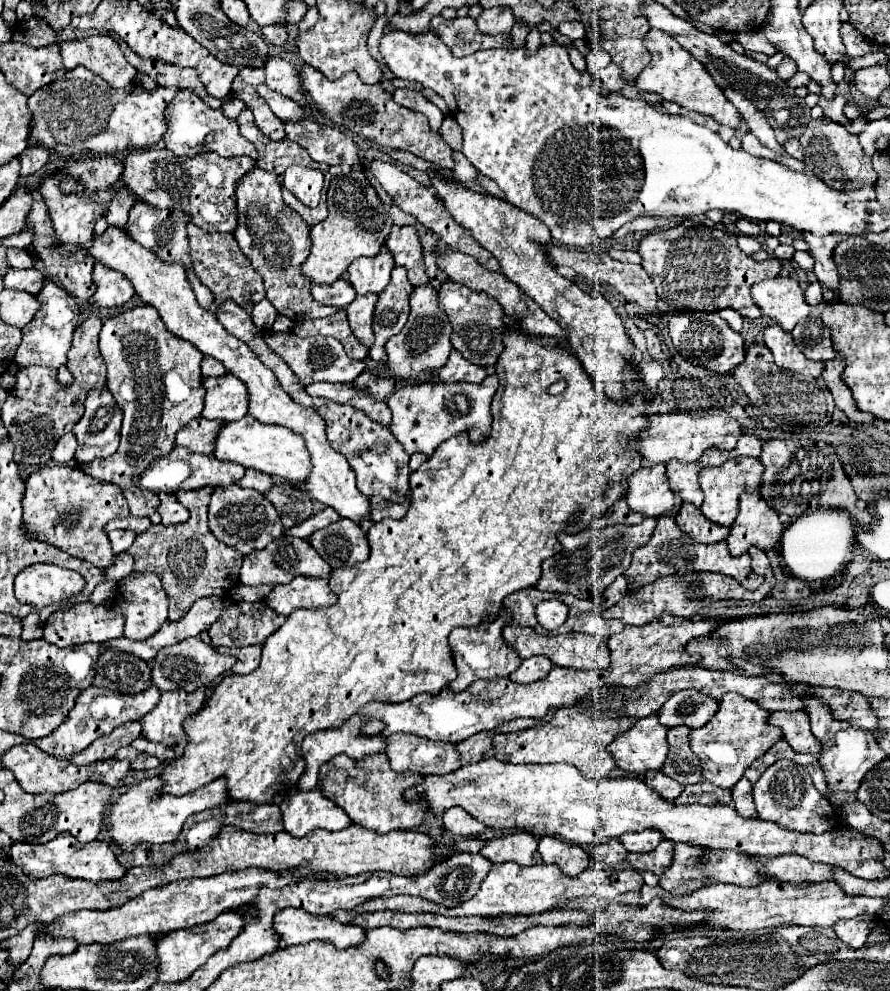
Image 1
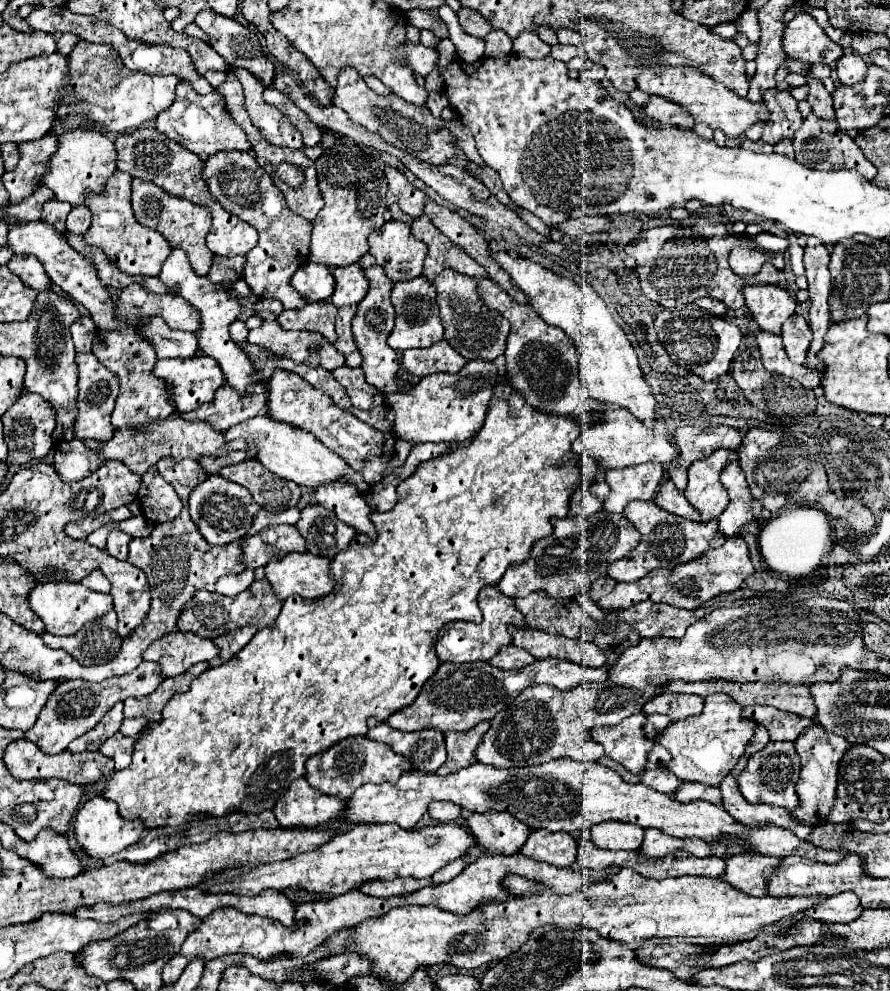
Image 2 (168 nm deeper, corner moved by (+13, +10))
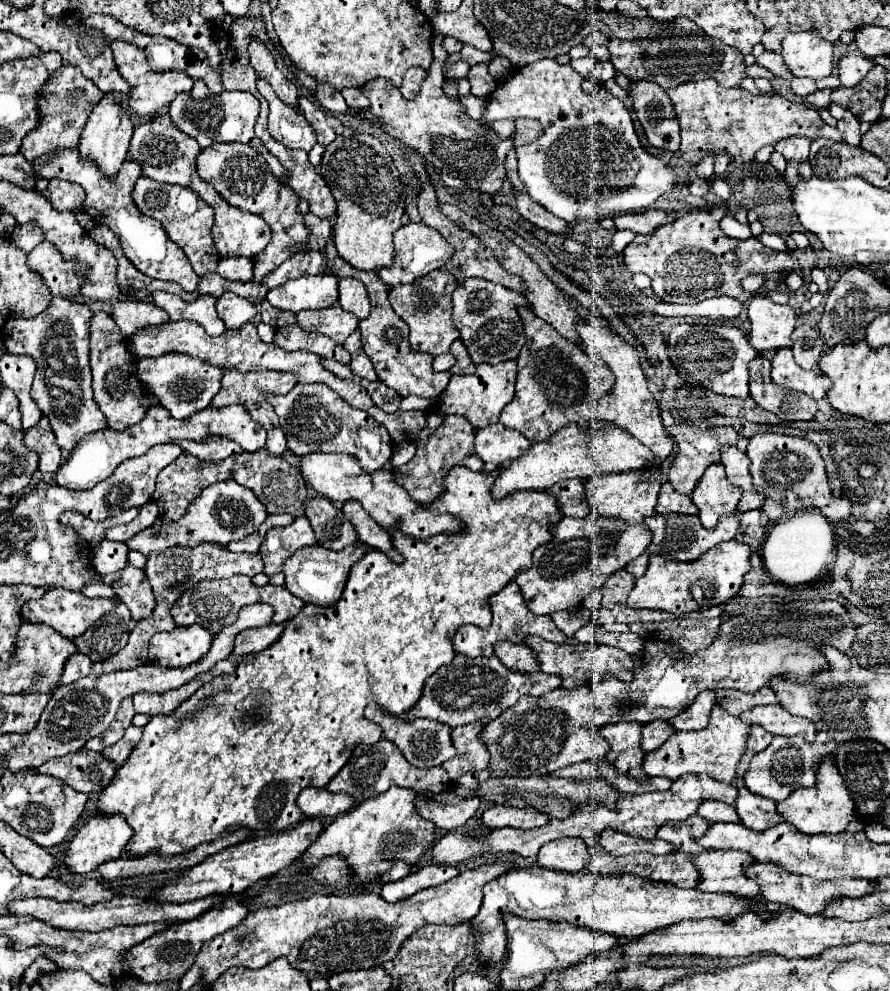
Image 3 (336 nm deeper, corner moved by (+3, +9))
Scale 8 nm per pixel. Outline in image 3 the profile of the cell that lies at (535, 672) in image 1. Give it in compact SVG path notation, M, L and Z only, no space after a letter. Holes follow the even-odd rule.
M498 641L494 645L494 655L502 661L502 665L510 667L512 671L520 671L520 673L538 671L534 653L526 645L516 645L512 641Z

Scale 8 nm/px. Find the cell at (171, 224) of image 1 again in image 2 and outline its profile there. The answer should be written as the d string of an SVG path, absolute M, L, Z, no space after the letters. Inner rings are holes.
M138 178L132 180L132 208L136 220L160 220L156 230L168 240L172 248L182 248L188 254L188 260L198 276L206 276L212 264L212 252L206 248L206 234L210 230L210 212L198 204L192 204L184 198L170 196L162 188L142 182Z

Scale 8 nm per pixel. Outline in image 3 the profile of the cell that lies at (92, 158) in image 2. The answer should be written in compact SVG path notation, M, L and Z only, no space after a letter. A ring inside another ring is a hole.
M106 93L102 97L102 101L92 109L92 113L86 121L86 127L80 137L80 153L82 153L82 157L92 159L100 167L100 171L104 171L104 175L114 177L114 173L118 173L120 165L128 157L128 145L130 145L132 131L134 131L134 123L130 119L128 111L116 103L114 95Z

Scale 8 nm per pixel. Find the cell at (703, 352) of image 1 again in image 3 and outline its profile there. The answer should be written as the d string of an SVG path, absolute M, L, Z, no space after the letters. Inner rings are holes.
M676 325L668 341L670 361L686 387L708 389L724 397L746 399L748 391L748 363L758 357L758 351L748 343L748 337L730 325Z

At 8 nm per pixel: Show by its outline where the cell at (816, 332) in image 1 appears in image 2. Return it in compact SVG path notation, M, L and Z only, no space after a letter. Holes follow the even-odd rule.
M790 316L782 326L782 342L788 352L788 358L794 364L806 364L806 354L812 342L812 330L804 316Z

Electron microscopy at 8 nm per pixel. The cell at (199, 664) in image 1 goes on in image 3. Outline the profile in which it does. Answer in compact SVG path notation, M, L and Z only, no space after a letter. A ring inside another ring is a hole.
M200 625L174 627L172 631L156 633L150 639L148 661L152 665L186 667L198 661L212 645L212 633Z

